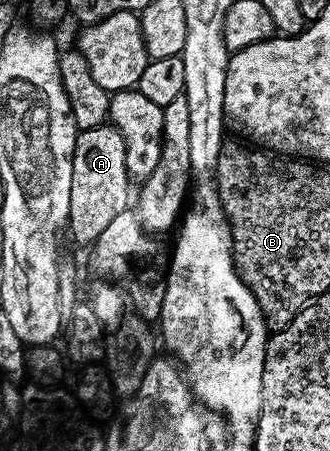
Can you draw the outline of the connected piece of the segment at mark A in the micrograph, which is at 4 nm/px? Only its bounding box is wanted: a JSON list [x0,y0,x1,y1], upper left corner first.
[68,124,132,247]

